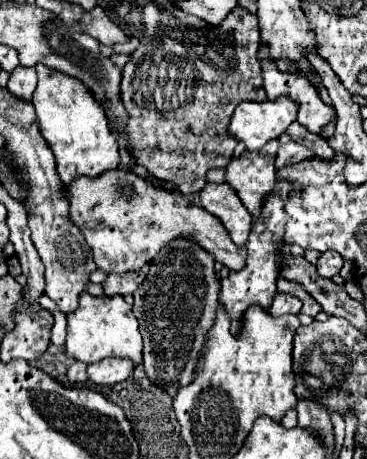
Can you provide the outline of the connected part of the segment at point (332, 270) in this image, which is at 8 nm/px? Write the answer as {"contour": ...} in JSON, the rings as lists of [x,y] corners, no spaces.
{"contour":[[[324,251],[322,257],[316,263],[316,269],[318,269],[318,275],[322,275],[326,279],[332,279],[342,269],[342,257],[340,257],[340,253],[336,253],[336,251]]]}

